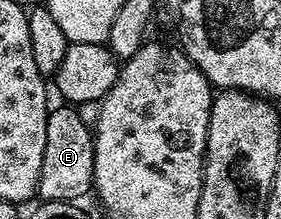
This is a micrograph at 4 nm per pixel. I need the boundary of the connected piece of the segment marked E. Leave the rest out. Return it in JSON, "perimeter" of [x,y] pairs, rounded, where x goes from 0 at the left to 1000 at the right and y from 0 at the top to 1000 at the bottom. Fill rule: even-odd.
{"perimeter":[[[210,470],[167,525],[160,562],[160,708],[146,726],[146,817],[132,868],[142,922],[157,918],[249,918],[292,922],[292,900],[327,877],[338,836],[338,616],[327,575],[288,543],[278,493],[253,470]]]}

